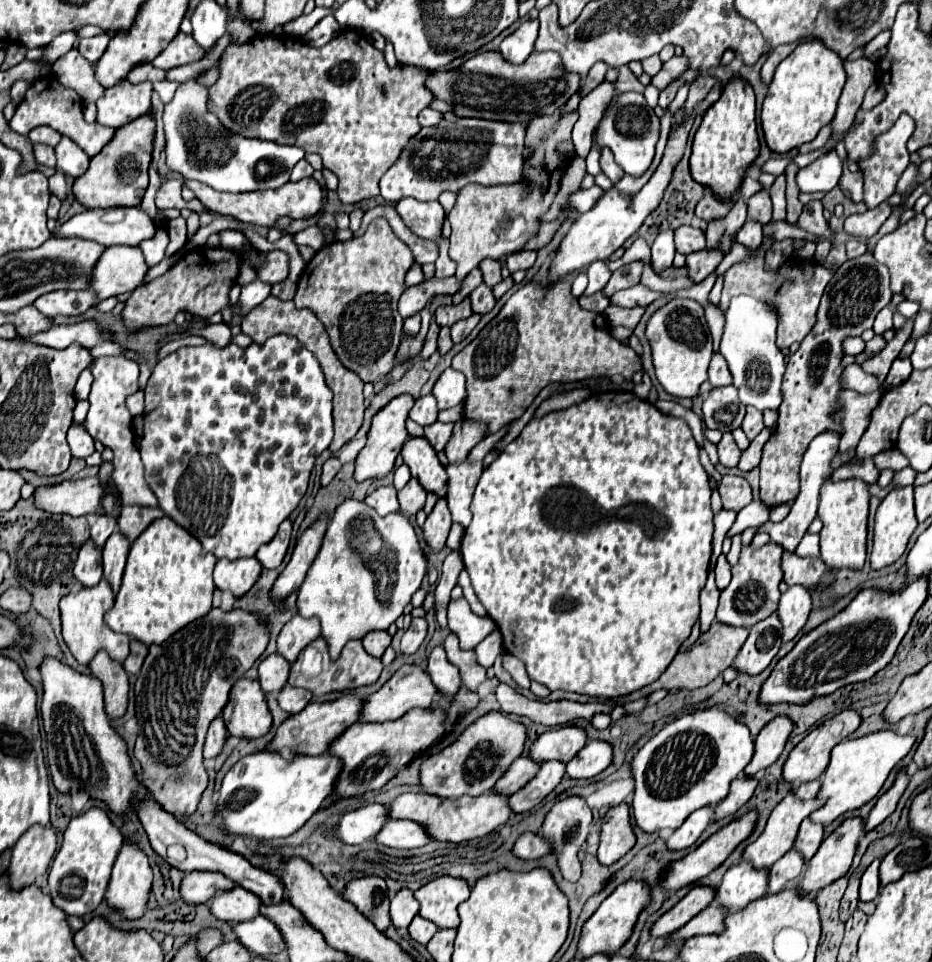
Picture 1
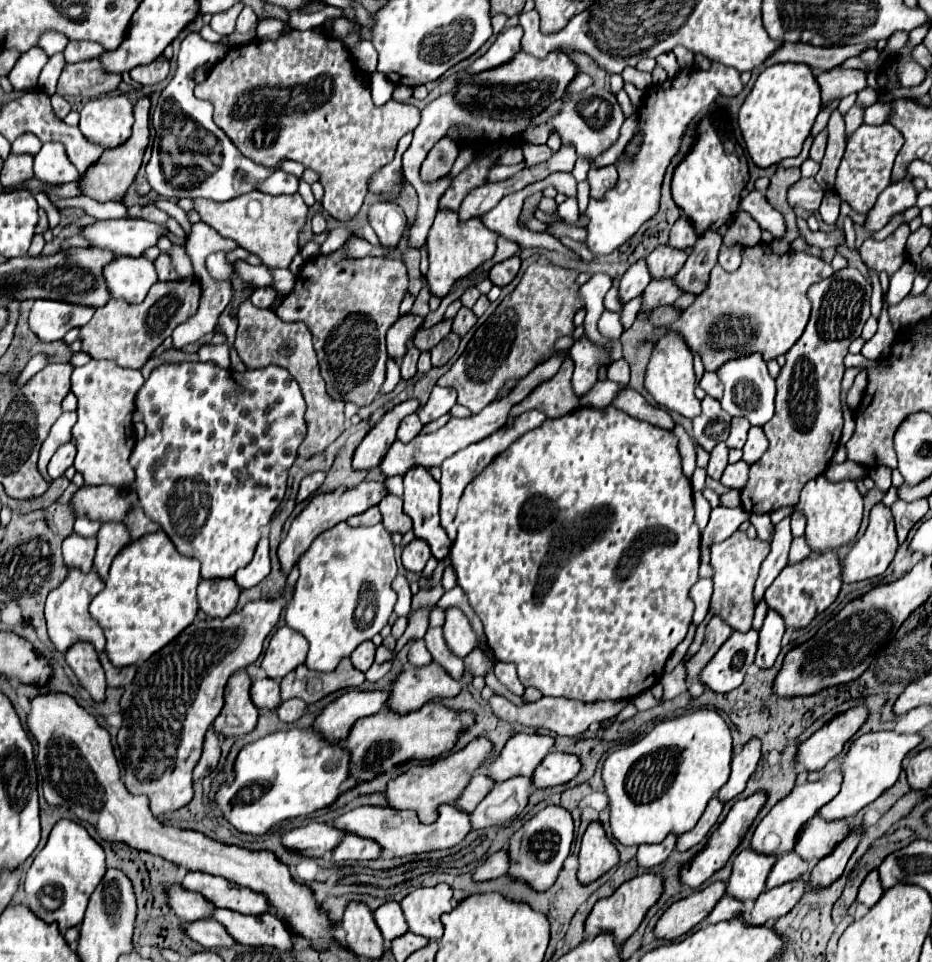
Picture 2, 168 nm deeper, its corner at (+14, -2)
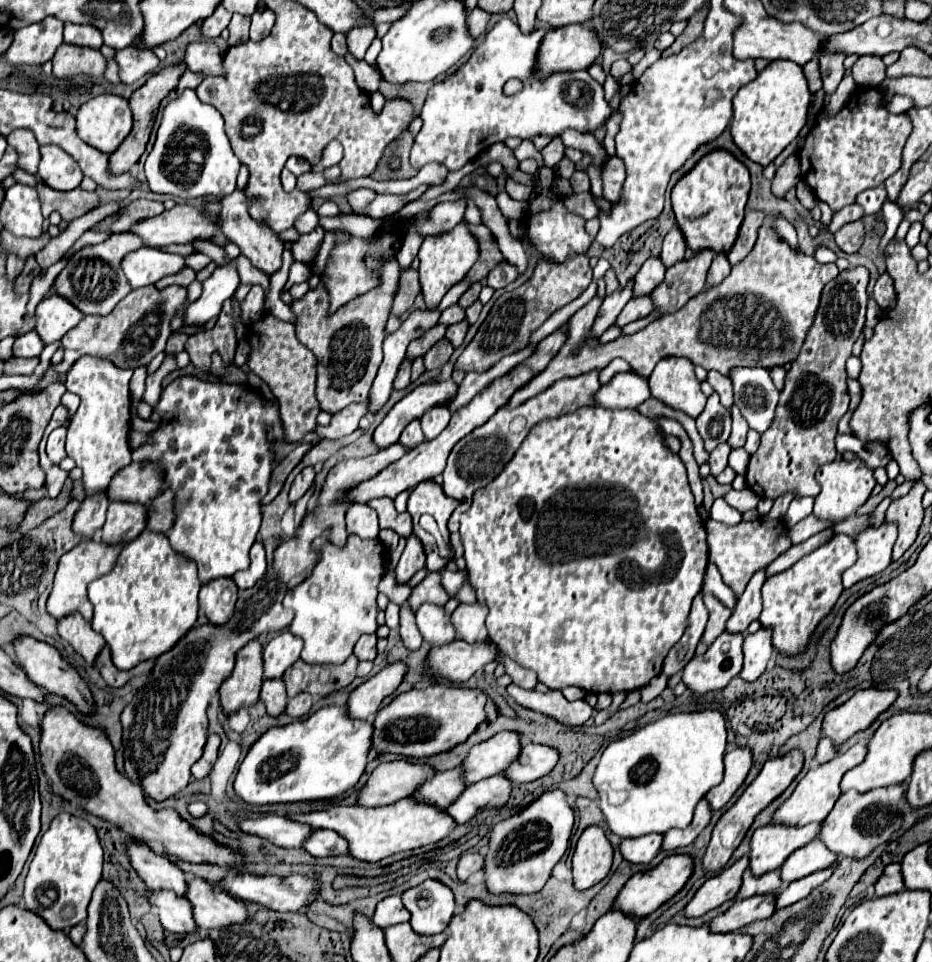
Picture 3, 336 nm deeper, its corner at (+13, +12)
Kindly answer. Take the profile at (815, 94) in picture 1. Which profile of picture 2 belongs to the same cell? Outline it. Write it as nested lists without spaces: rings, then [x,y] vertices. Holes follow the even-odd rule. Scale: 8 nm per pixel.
[[[778,63],[774,67],[766,67],[742,103],[736,121],[752,161],[766,169],[786,157],[796,157],[802,151],[804,139],[810,135],[814,119],[820,113],[820,105],[820,89],[810,67],[800,63]]]

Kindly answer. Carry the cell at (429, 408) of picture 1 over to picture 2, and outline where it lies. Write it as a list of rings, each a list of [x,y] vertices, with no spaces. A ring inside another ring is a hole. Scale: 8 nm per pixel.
[[[408,415],[398,429],[398,439],[402,443],[410,443],[420,431],[422,431],[422,423],[418,423],[418,415]]]

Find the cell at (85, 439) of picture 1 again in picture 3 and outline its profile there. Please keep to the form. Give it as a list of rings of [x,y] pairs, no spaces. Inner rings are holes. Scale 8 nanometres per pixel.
[[[57,427],[51,435],[49,435],[49,441],[47,441],[47,455],[49,459],[57,465],[61,459],[67,457],[65,453],[65,435],[67,435],[67,429],[65,427]]]

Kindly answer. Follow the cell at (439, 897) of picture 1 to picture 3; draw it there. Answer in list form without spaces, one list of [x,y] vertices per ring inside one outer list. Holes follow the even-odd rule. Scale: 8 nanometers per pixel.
[[[427,879],[421,885],[407,889],[401,899],[405,909],[411,913],[411,927],[421,935],[441,933],[455,913],[451,889],[437,879]]]

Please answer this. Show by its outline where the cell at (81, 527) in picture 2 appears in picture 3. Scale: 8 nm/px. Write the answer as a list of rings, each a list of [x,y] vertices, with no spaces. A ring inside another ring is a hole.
[[[81,357],[71,365],[71,371],[67,371],[67,389],[81,397],[81,405],[67,427],[67,455],[83,469],[87,495],[105,491],[115,471],[131,463],[131,375],[133,369],[119,369],[105,357]]]

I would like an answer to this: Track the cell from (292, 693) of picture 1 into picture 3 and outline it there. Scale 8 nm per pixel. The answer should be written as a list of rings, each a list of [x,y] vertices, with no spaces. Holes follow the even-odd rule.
[[[299,693],[295,695],[293,699],[287,701],[287,707],[285,707],[285,713],[291,715],[291,717],[303,717],[309,713],[313,705],[313,697],[309,693]]]

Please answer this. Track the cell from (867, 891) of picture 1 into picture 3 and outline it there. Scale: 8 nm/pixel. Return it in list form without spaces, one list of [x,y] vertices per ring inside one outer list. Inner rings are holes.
[[[889,863],[875,883],[875,895],[877,897],[891,895],[891,893],[901,891],[901,889],[903,889],[903,877],[901,877],[899,863]]]

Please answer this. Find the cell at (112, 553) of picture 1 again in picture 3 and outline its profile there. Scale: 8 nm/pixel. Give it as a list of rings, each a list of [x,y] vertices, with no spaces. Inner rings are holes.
[[[111,501],[107,509],[107,521],[103,525],[103,543],[125,545],[133,541],[147,521],[147,509],[141,503]]]

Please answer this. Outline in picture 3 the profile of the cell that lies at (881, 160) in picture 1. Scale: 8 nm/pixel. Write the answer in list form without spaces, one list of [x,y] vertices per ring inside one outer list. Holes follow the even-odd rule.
[[[863,87],[853,93],[849,103],[833,117],[825,111],[817,117],[817,127],[807,135],[805,145],[799,149],[801,175],[805,183],[813,189],[813,193],[825,201],[833,211],[855,203],[855,197],[865,189],[873,189],[881,185],[889,175],[893,175],[901,167],[901,149],[911,133],[911,121],[905,113],[893,115],[883,105],[883,95],[875,87]]]

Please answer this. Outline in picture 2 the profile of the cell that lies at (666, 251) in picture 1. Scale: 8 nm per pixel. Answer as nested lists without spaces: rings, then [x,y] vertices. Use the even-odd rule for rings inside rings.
[[[640,259],[638,263],[634,263],[626,275],[622,277],[620,285],[618,285],[618,299],[622,305],[626,305],[630,299],[642,295],[642,291],[646,289],[646,285],[650,283],[650,273],[646,271],[646,263],[644,259]]]

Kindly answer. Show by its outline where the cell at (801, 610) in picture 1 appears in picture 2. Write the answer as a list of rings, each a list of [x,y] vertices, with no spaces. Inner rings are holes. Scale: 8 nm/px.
[[[768,611],[764,619],[764,627],[760,629],[760,639],[758,639],[758,651],[754,665],[760,669],[768,669],[774,665],[778,653],[780,653],[780,641],[784,635],[782,627],[782,617],[774,615],[774,611]]]

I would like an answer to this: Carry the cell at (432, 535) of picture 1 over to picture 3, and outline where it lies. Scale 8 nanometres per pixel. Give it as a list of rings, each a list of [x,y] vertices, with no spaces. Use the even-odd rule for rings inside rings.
[[[411,535],[407,539],[405,551],[403,551],[403,555],[401,555],[399,563],[397,563],[397,569],[395,569],[397,571],[397,581],[399,583],[407,583],[415,575],[415,571],[419,571],[423,567],[425,567],[423,545],[421,545],[421,541],[415,535]]]

